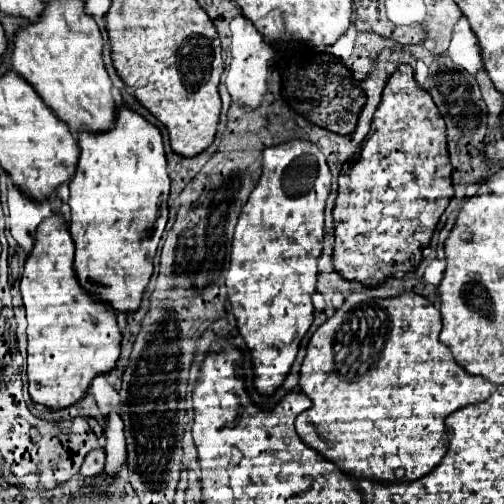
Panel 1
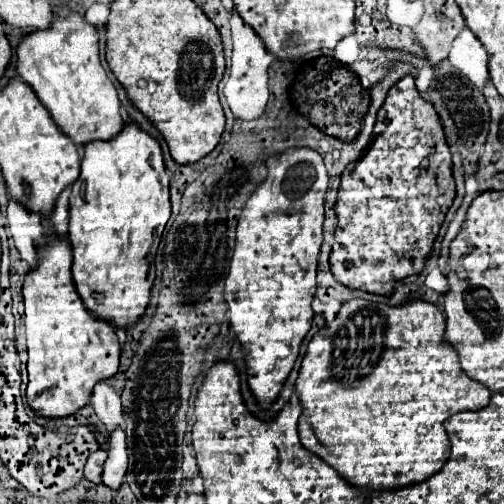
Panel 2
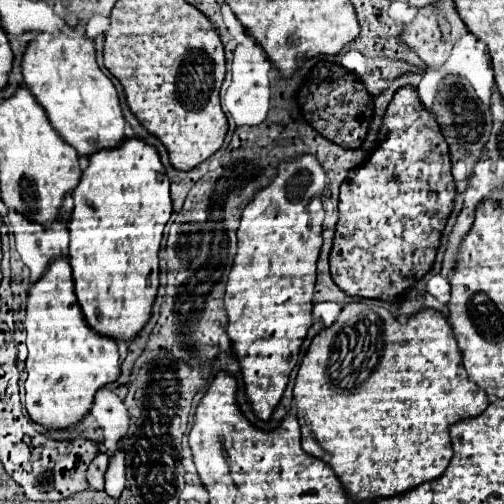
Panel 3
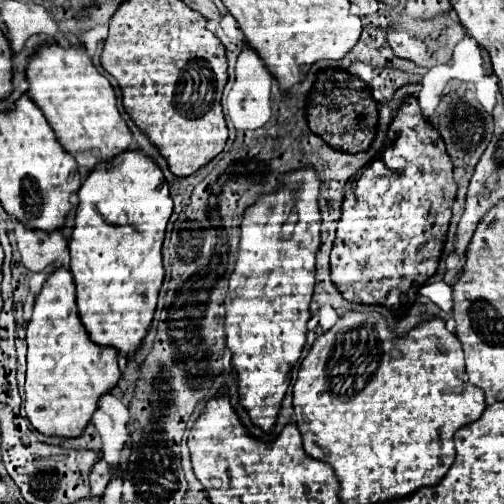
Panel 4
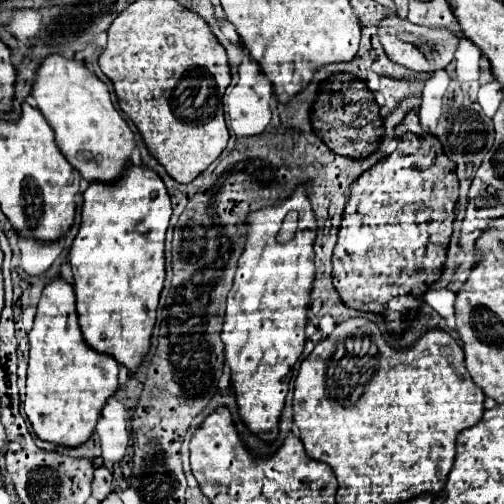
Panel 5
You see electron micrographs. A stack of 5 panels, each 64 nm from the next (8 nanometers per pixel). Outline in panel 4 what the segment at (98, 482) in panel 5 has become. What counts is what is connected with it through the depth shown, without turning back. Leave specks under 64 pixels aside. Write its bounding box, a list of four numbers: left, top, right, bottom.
[90,458,112,496]

